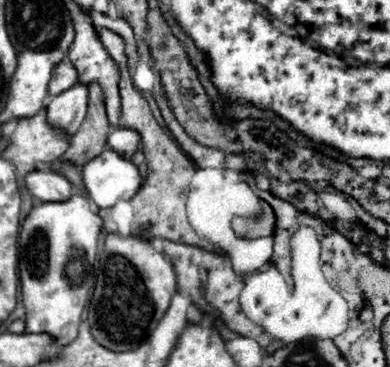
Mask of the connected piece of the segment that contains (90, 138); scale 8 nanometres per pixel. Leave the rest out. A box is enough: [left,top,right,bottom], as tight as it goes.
[62,83,110,165]

